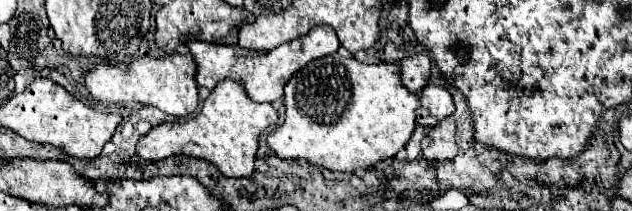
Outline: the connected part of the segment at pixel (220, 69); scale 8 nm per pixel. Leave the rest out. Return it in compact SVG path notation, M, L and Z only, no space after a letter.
M315 25L307 35L293 39L289 43L283 43L271 51L253 51L239 45L219 45L219 43L207 43L207 41L189 41L187 43L191 55L197 63L197 85L207 87L209 91L223 79L233 79L243 85L249 99L257 103L273 103L283 97L283 87L291 79L293 73L297 73L301 67L305 67L309 61L333 55L339 49L339 39L329 25Z

